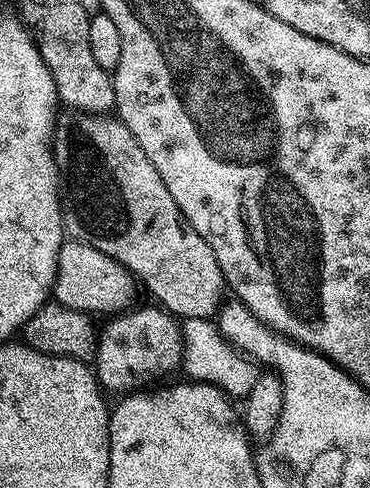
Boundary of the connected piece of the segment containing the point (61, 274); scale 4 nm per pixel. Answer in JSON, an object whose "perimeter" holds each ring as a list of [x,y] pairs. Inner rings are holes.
{"perimeter":[[[63,241],[58,253],[58,267],[54,277],[52,298],[55,303],[69,310],[79,310],[91,316],[113,316],[125,311],[134,298],[136,279],[112,256],[92,248],[86,242]],[[130,302],[130,303],[129,303]]]}

